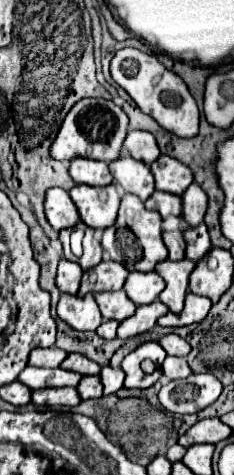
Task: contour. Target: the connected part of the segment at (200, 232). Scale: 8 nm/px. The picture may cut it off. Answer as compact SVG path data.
M198 225L198 227L190 227L184 231L184 241L186 241L186 257L192 259L192 261L198 261L202 259L212 243L210 243L210 237L208 237L208 229L206 225Z

